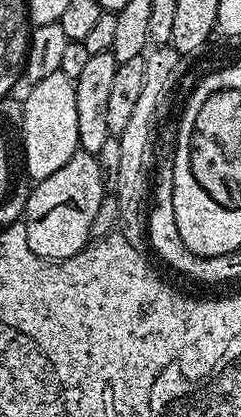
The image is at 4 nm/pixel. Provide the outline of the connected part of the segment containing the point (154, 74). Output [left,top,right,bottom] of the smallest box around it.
[113,44,181,240]

